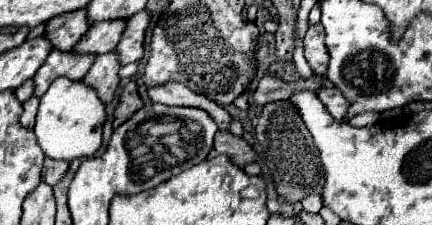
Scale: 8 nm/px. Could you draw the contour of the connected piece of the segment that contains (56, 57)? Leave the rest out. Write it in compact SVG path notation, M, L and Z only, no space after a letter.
M51 50L51 54L47 56L45 64L37 70L35 80L35 96L43 96L49 88L49 84L57 78L57 76L67 76L71 80L81 80L85 76L85 72L89 72L89 68L93 66L95 56L77 56L77 52L61 52L61 50Z

